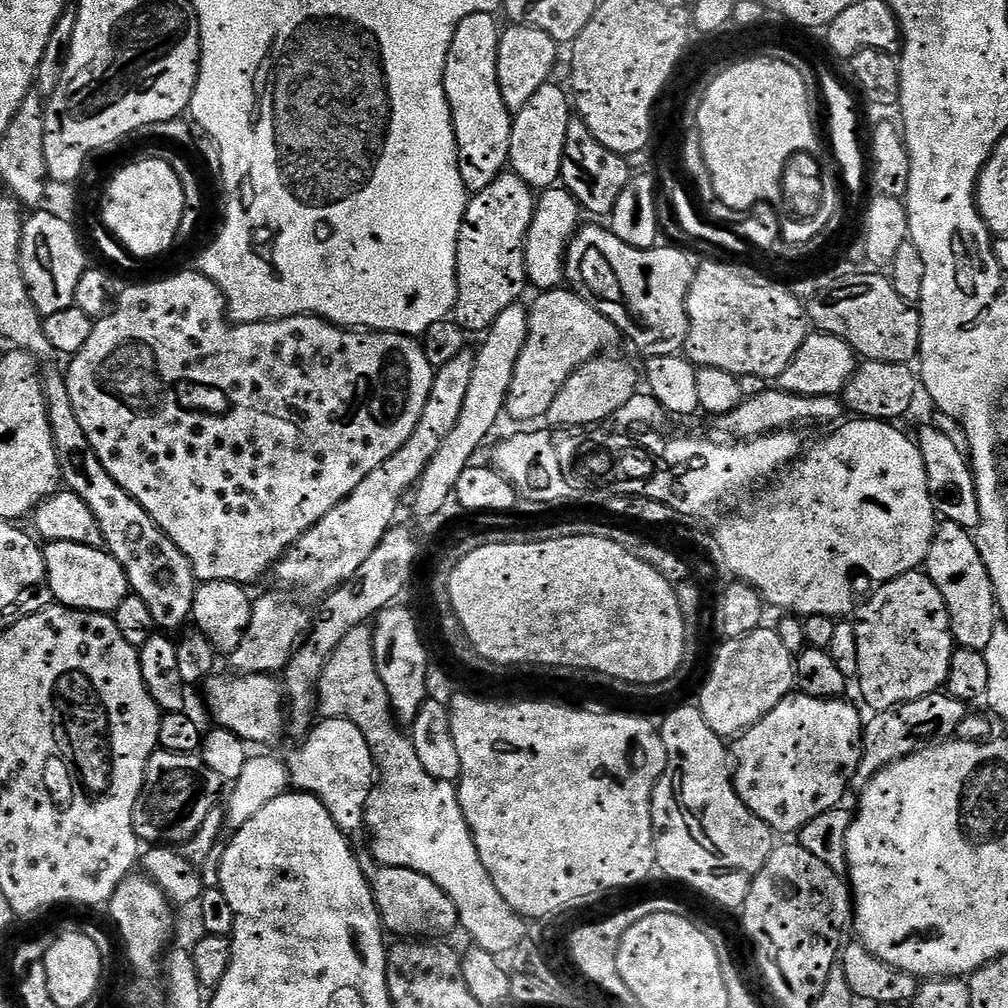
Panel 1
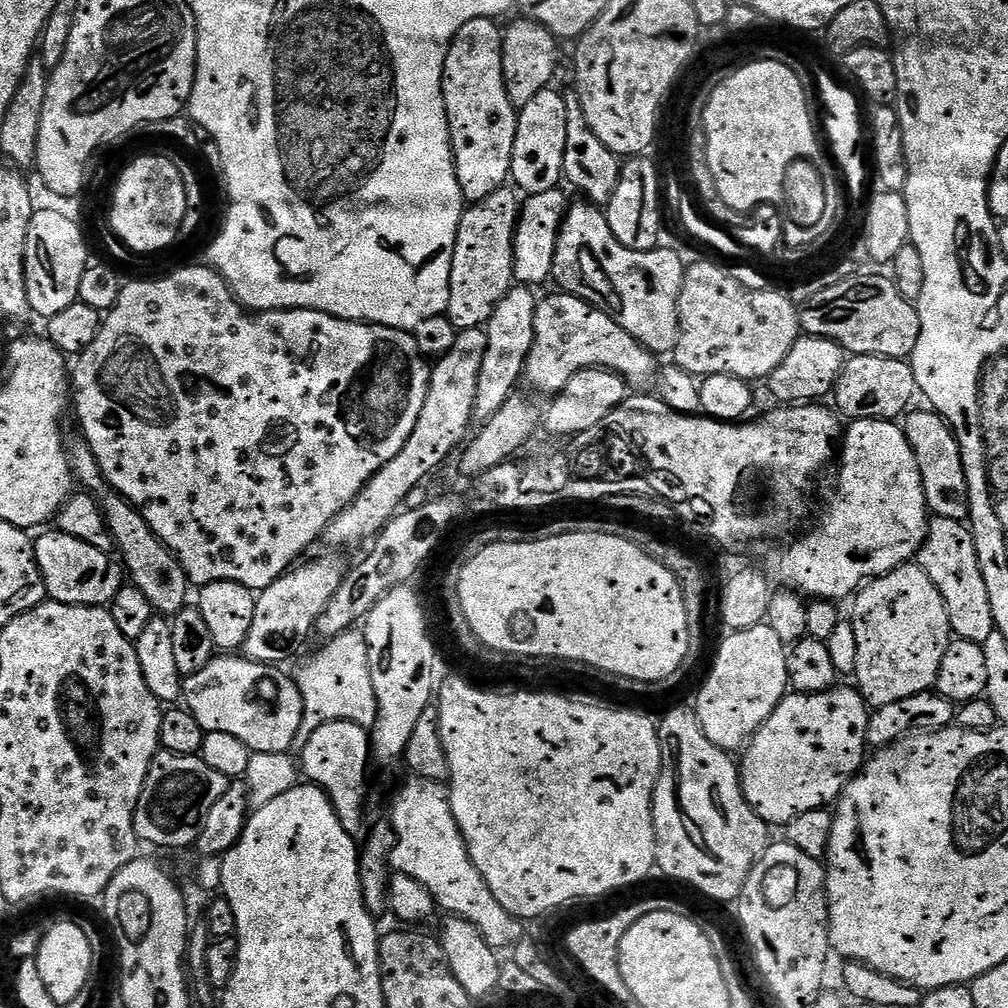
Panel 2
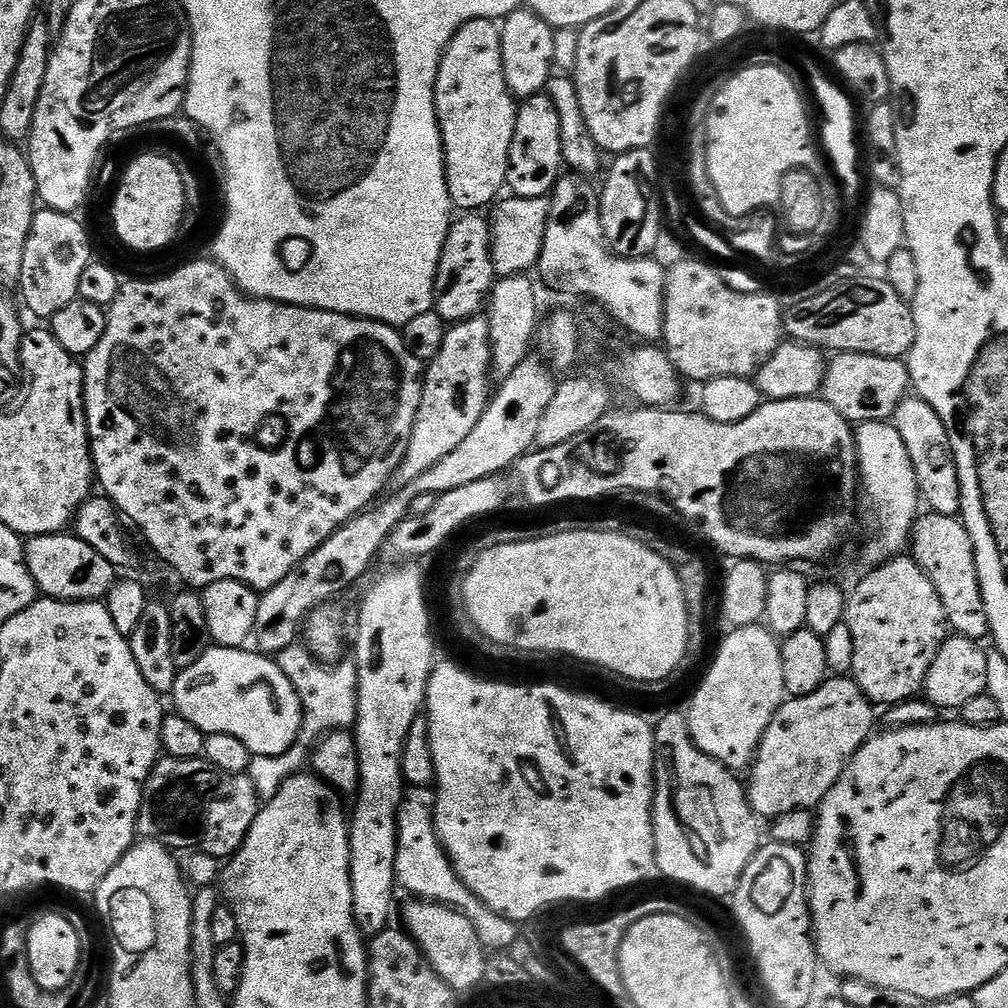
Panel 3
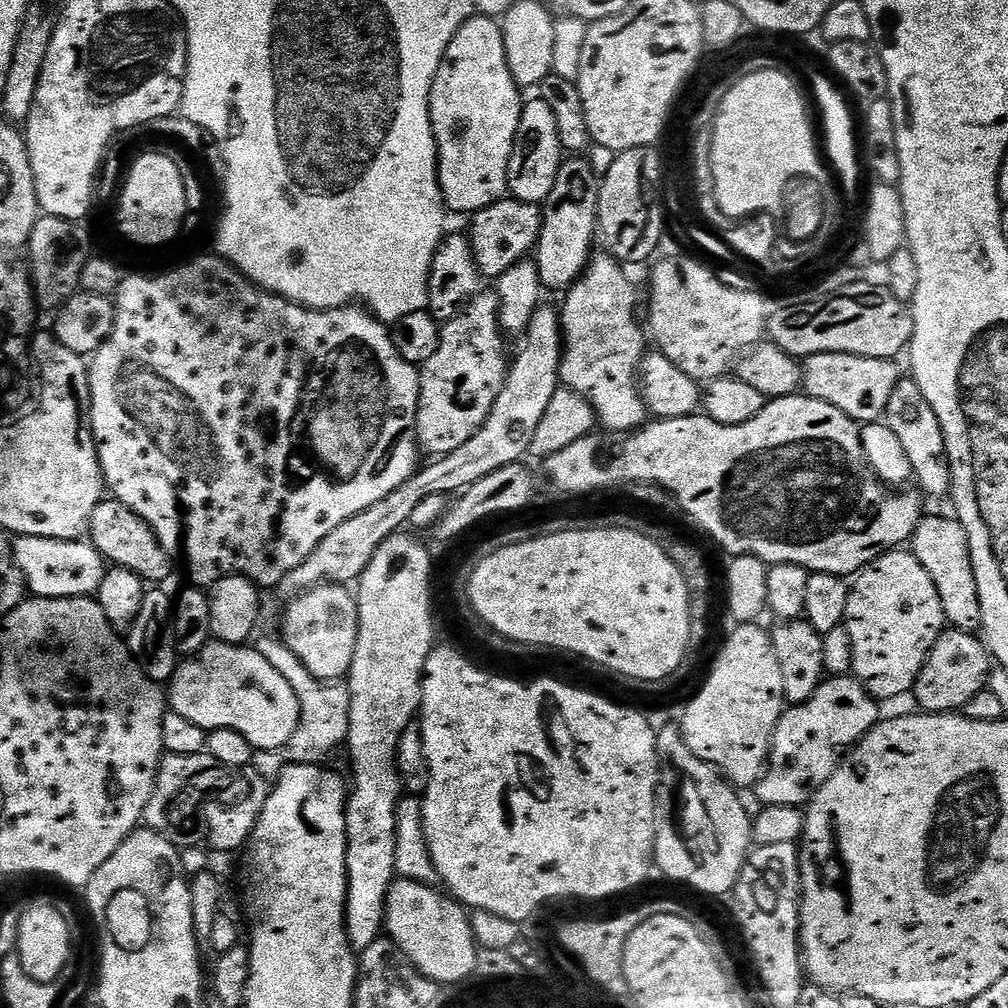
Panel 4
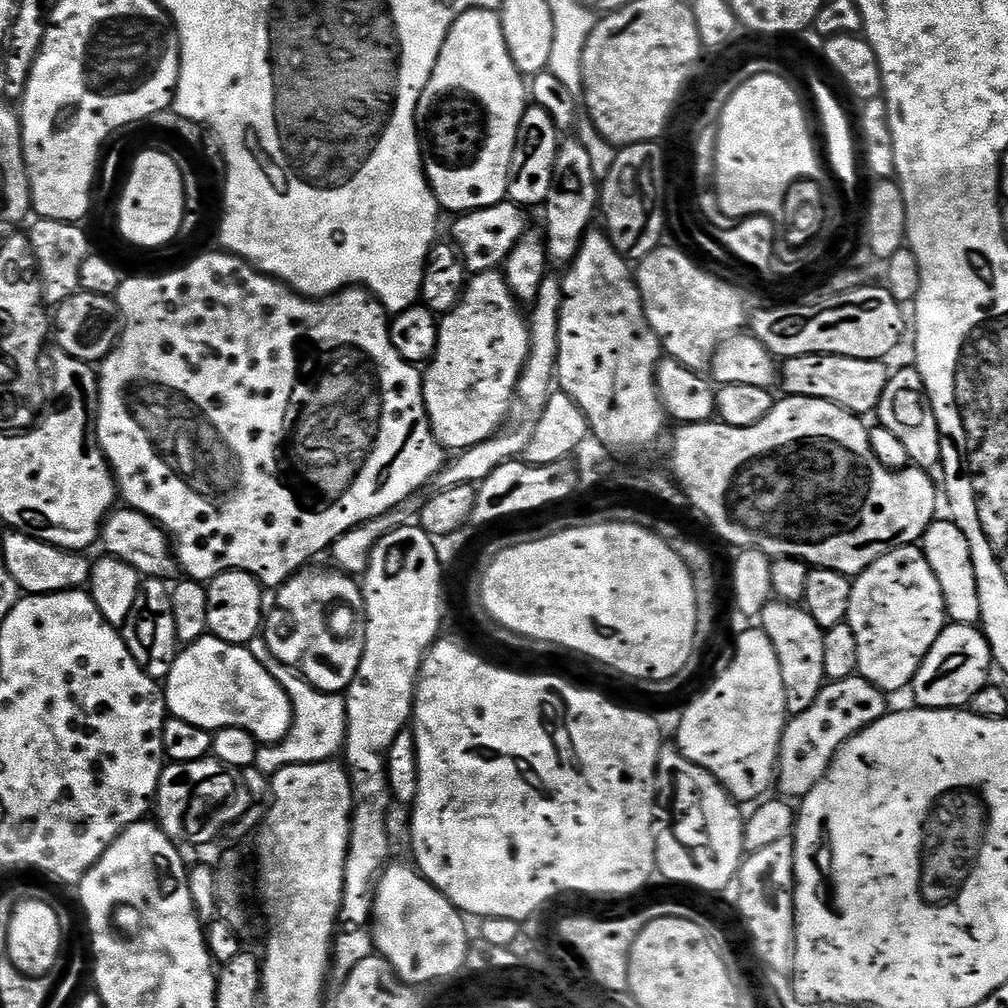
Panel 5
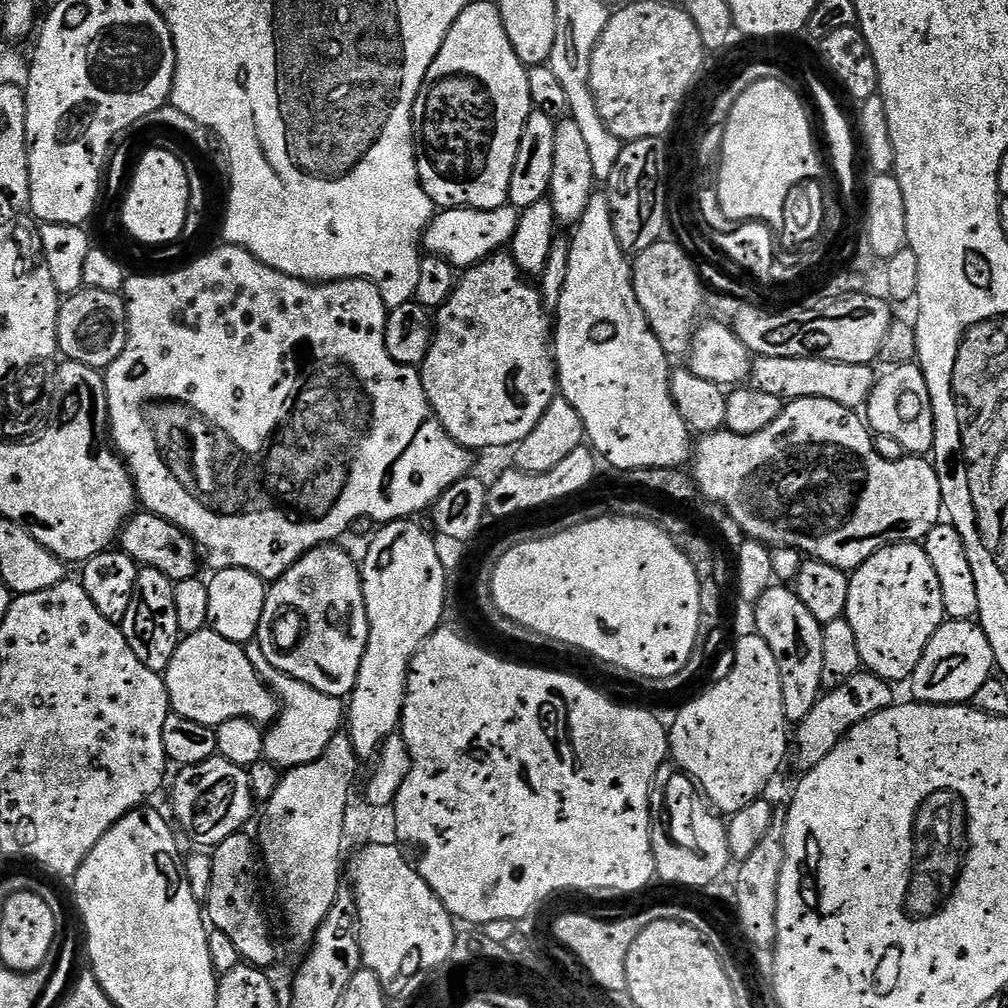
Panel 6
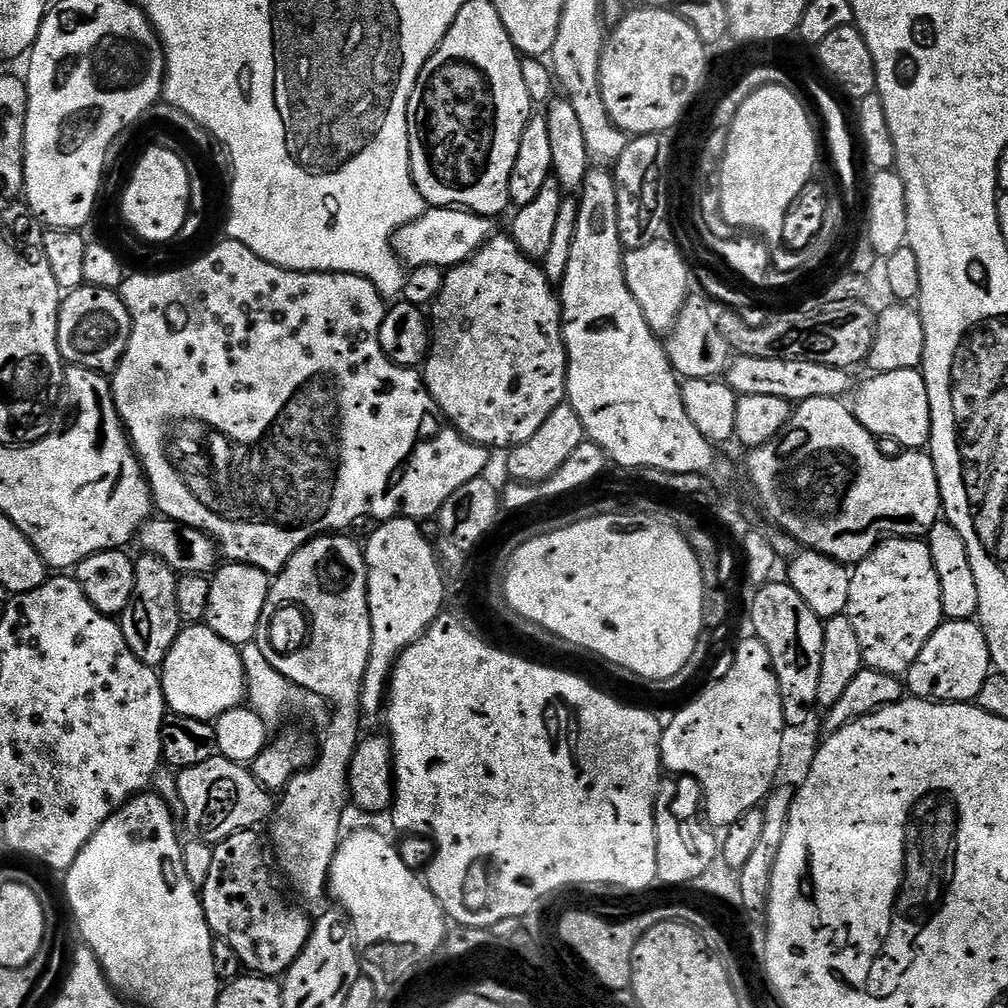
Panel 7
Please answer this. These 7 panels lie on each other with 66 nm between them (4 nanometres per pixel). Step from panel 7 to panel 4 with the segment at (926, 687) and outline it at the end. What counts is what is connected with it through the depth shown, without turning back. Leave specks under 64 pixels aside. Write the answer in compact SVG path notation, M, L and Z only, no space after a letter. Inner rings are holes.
M945 631L932 647L928 661L922 666L916 679L914 697L928 714L952 714L962 710L974 694L983 690L990 675L990 653L973 633Z

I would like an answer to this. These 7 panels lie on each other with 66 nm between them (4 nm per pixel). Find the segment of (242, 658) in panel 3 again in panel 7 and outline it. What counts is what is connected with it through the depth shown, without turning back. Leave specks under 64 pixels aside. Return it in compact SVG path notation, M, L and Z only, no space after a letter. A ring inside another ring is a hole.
M204 622L181 627L164 659L162 683L165 705L187 719L212 722L226 710L241 707L246 700L240 648L218 638Z

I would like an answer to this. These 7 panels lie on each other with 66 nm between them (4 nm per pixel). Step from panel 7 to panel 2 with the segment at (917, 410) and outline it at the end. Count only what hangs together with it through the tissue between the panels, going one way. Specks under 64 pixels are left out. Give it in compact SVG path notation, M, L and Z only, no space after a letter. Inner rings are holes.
M912 410L903 417L904 437L914 450L914 458L918 462L918 470L922 474L922 486L926 494L929 513L933 517L941 516L961 522L968 520L968 487L966 474L962 466L960 443L952 433L952 427L936 413L916 412Z

